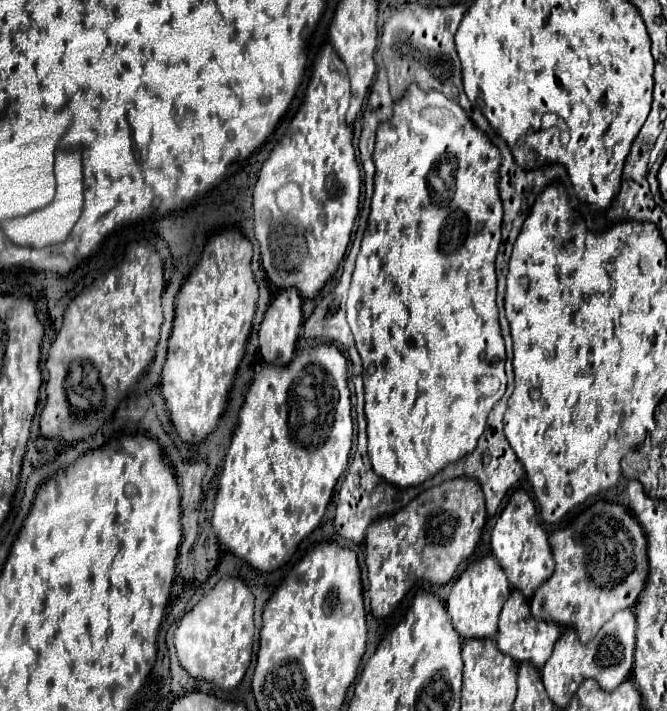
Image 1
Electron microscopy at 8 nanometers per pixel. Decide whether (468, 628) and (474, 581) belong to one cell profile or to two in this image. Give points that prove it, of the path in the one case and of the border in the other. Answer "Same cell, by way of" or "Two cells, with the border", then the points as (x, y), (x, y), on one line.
Same cell, by way of (478, 609)

